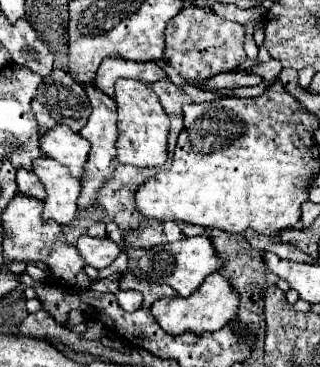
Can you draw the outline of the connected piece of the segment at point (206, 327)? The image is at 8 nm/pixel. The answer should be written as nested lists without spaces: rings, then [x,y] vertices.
[[[219,272],[209,274],[209,278],[205,278],[205,282],[201,282],[201,286],[189,296],[189,298],[161,298],[153,304],[151,312],[155,316],[155,320],[159,322],[159,326],[167,332],[167,334],[183,334],[183,332],[213,332],[219,330],[221,326],[225,326],[239,308],[239,298],[237,292],[233,290],[233,286],[229,286],[229,280],[225,276],[221,276]]]

